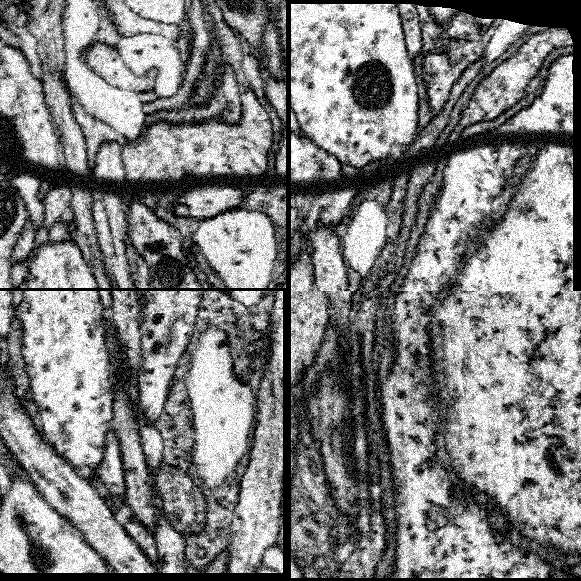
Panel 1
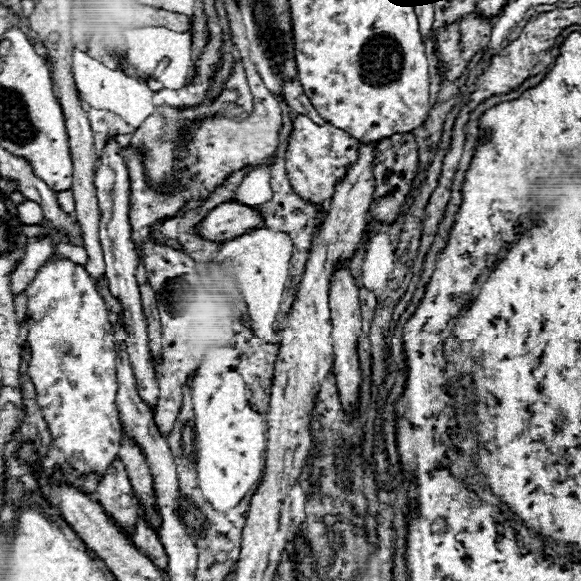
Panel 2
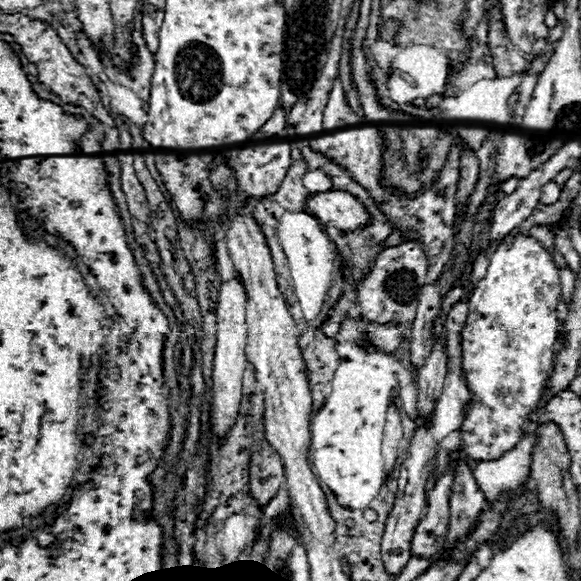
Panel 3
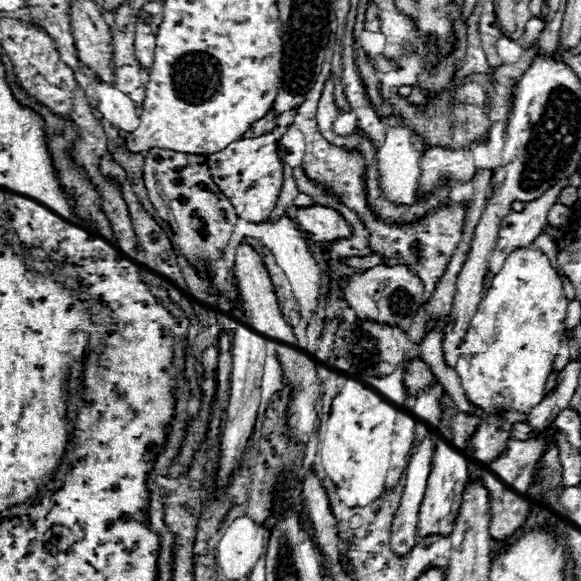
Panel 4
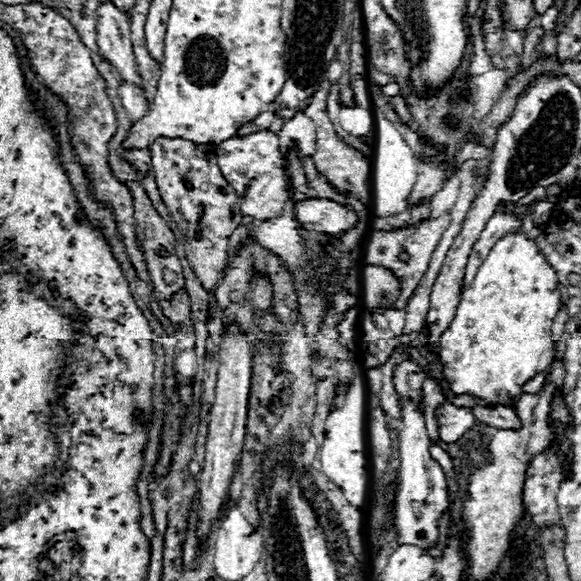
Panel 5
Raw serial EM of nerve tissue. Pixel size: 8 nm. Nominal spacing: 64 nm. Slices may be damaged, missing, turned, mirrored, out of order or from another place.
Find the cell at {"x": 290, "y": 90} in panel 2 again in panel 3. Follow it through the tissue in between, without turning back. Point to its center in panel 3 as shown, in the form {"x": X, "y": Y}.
{"x": 279, "y": 119}

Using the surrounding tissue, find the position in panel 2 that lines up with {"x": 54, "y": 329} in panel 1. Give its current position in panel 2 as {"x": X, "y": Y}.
{"x": 62, "y": 353}

